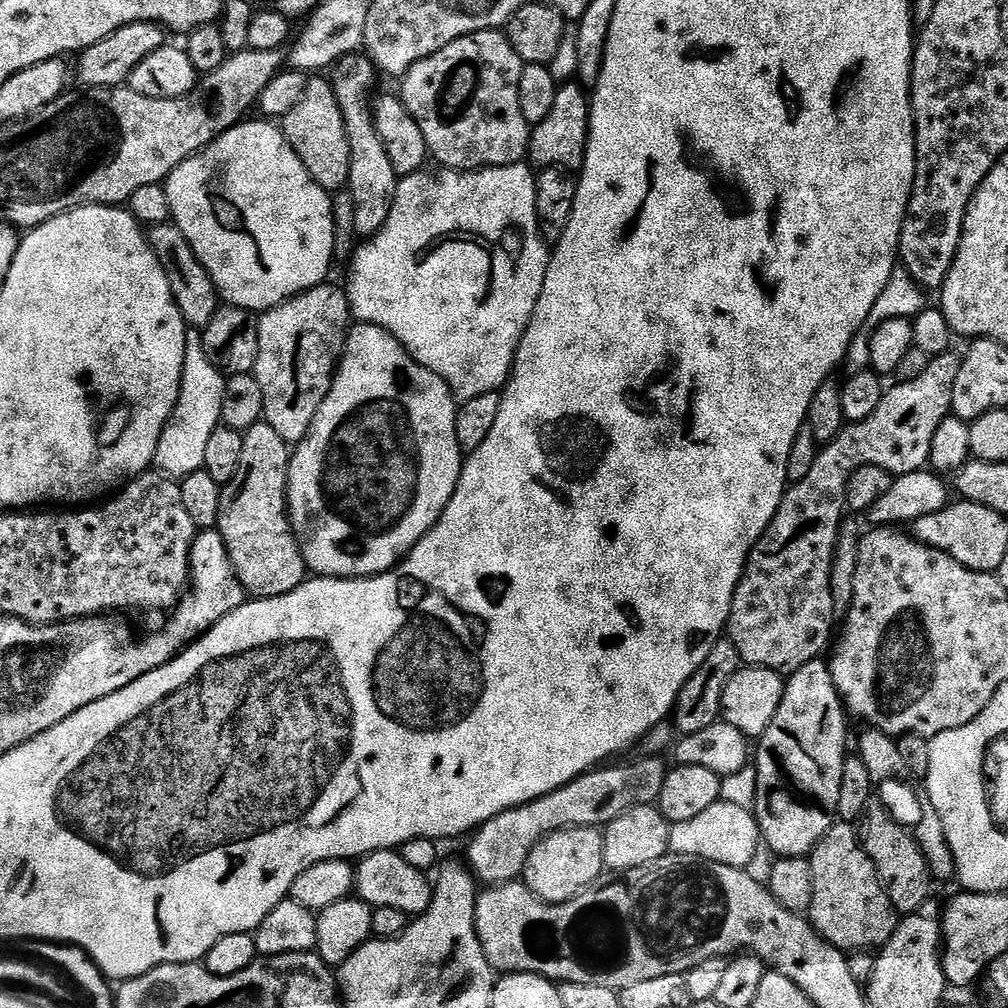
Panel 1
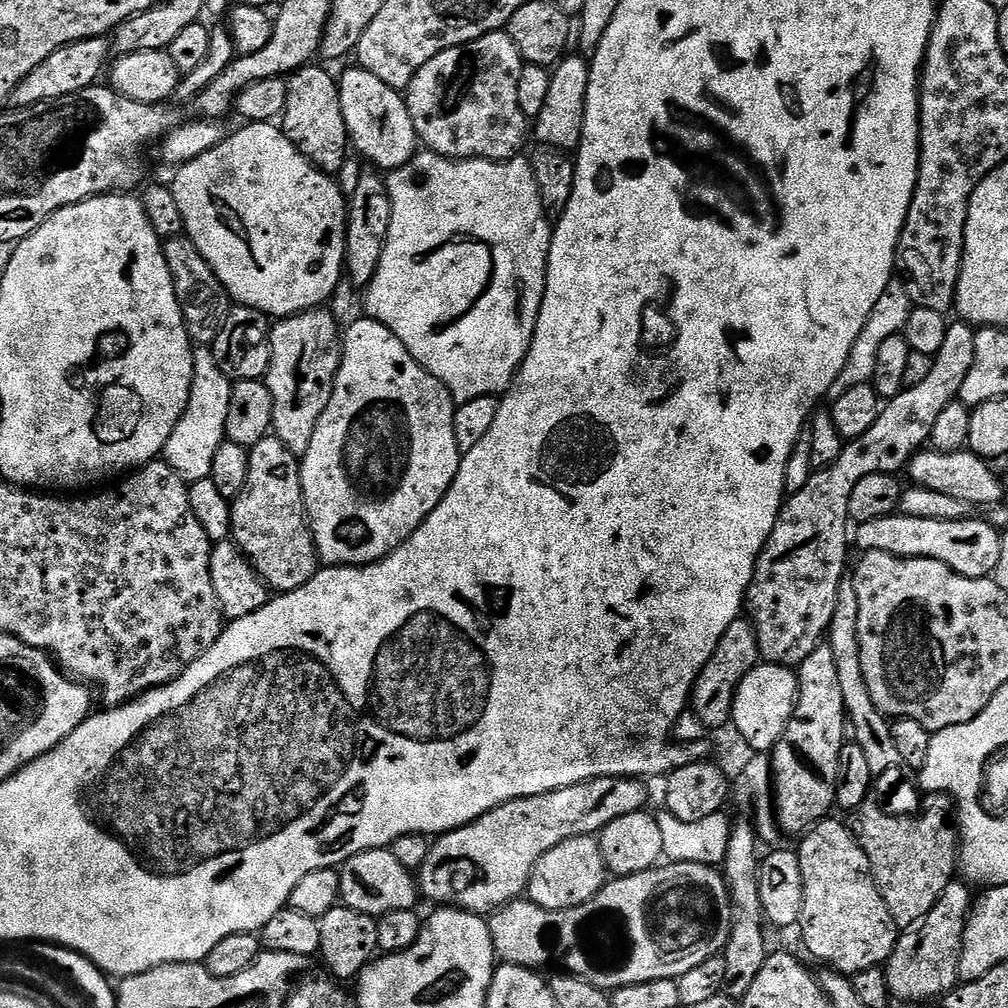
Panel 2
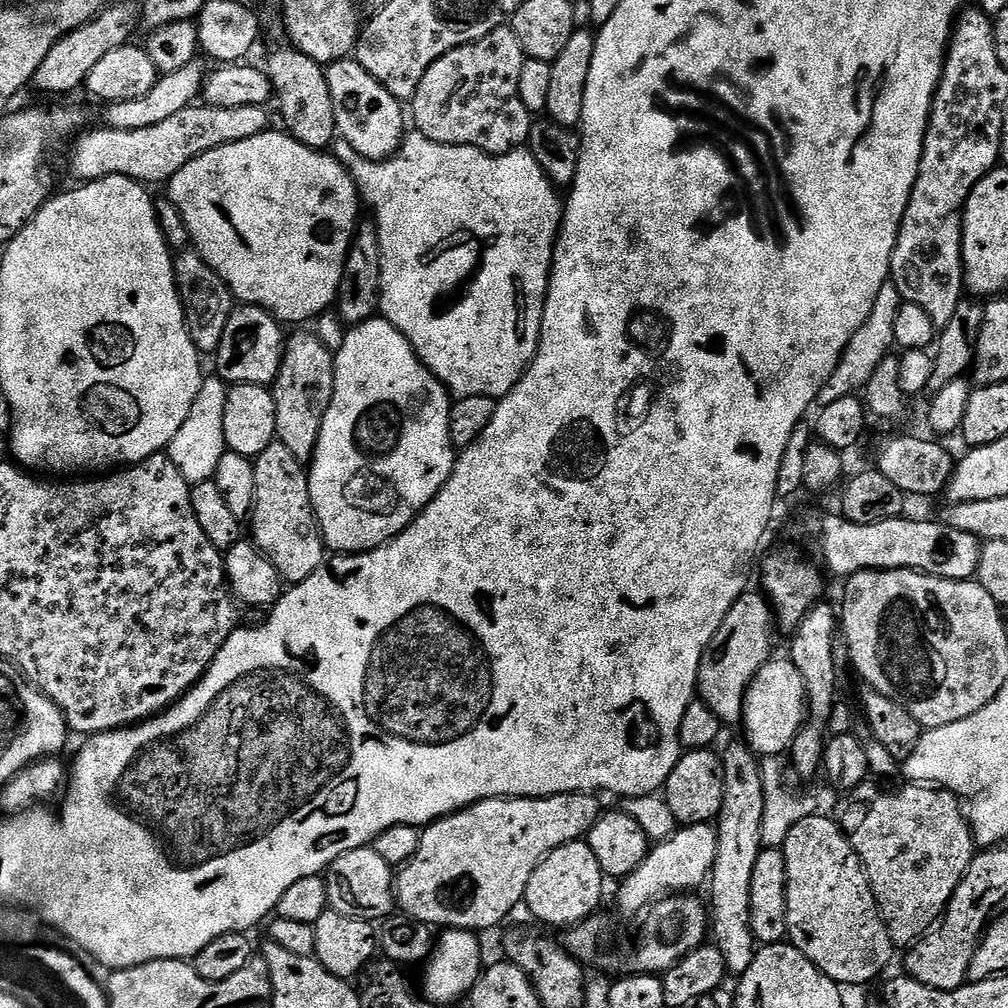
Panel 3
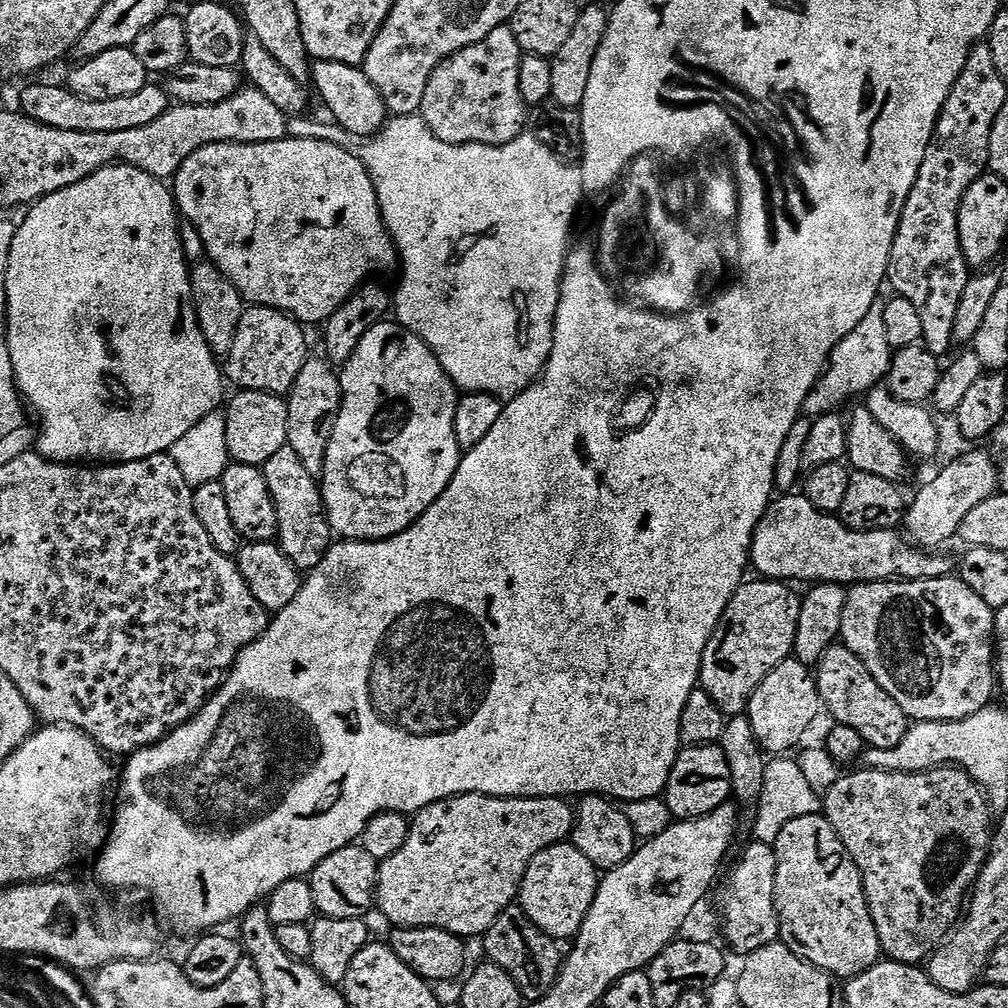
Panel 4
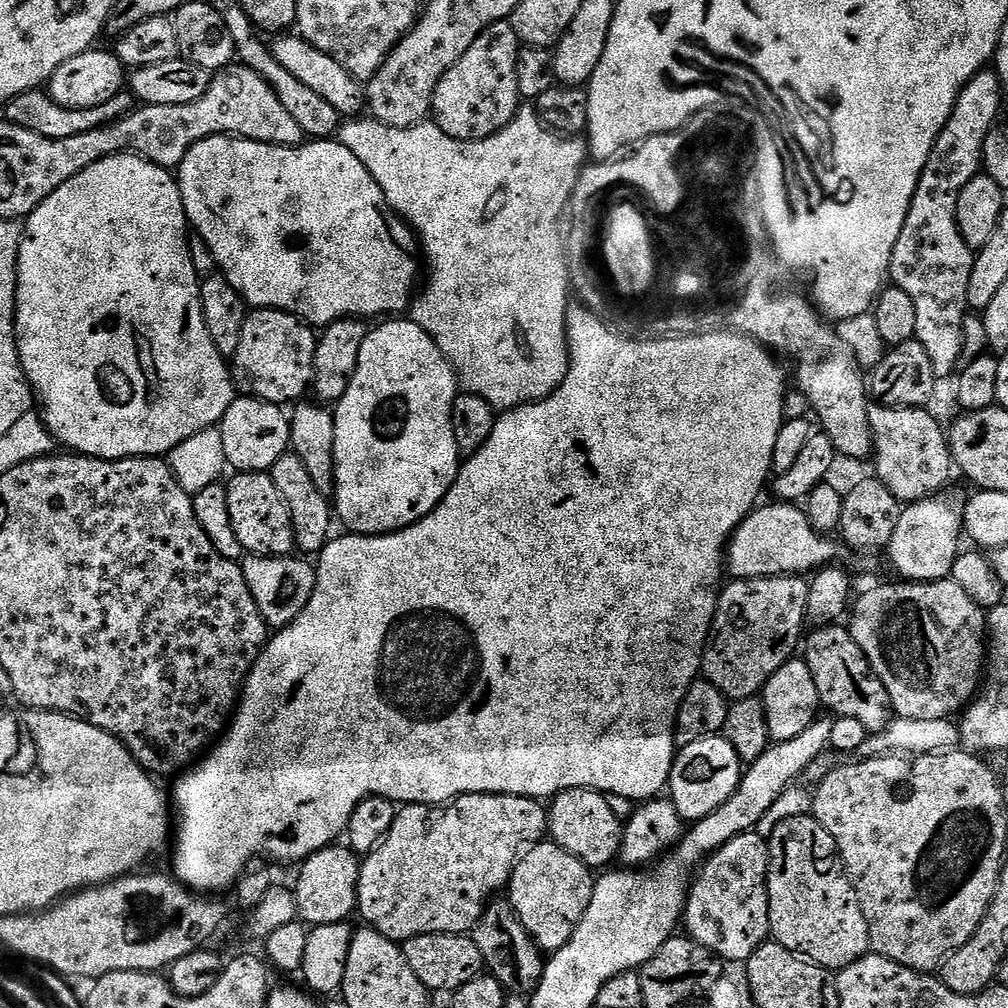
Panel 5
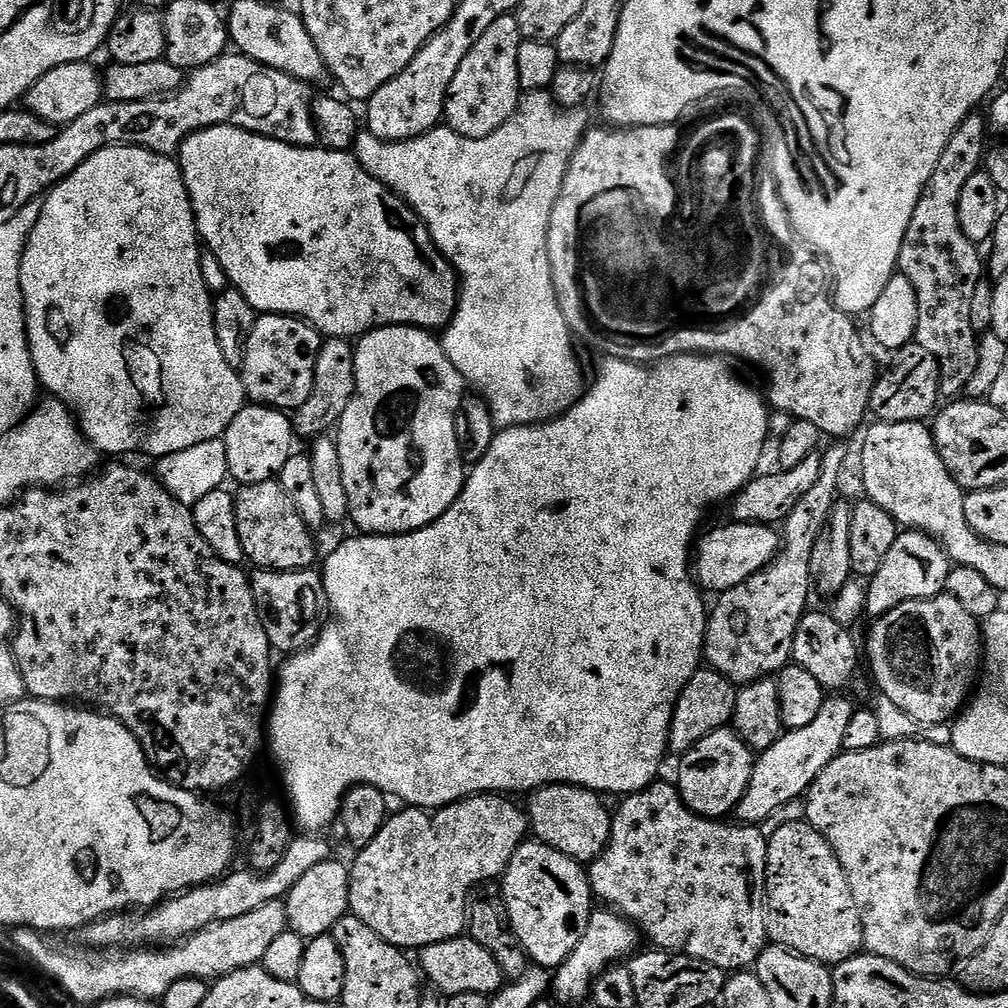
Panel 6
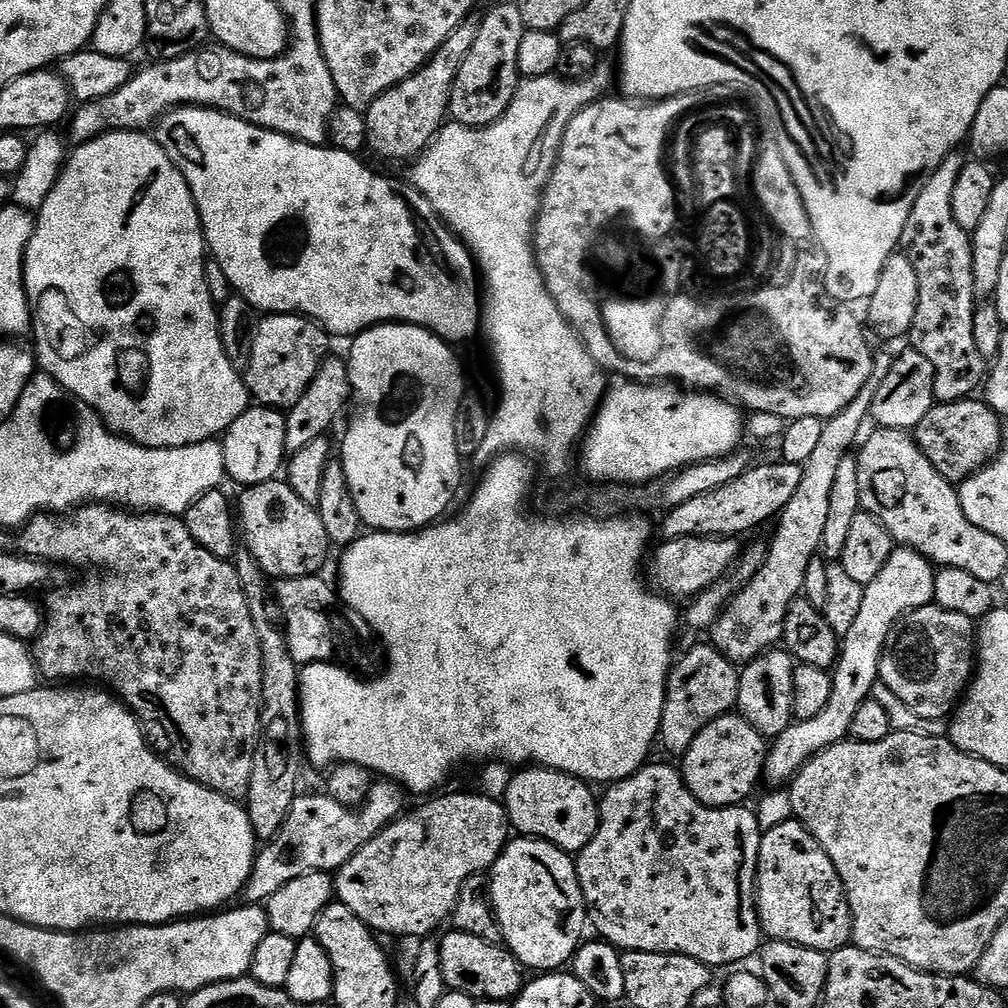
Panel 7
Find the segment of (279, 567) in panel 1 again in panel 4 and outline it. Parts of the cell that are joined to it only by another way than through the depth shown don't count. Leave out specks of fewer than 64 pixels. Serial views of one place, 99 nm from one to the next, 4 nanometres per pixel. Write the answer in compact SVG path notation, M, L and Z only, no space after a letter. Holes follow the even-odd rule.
M287 446L277 450L262 467L278 514L276 535L280 548L295 568L307 574L318 566L318 562L322 562L334 543L334 533L324 512L324 495L320 492L317 477L306 471L302 458L298 458L298 453Z

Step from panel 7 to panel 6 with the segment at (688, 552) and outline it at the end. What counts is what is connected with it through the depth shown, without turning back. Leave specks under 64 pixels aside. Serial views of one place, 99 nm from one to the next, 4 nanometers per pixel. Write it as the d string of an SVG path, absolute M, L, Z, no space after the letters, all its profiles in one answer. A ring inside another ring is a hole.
M731 523L724 524L721 528L714 529L713 532L706 533L707 531L705 531L694 545L695 579L698 581L701 589L708 591L709 588L713 594L725 592L742 582L746 582L746 578L750 578L754 574L761 572L774 559L777 552L780 551L782 536L773 525Z

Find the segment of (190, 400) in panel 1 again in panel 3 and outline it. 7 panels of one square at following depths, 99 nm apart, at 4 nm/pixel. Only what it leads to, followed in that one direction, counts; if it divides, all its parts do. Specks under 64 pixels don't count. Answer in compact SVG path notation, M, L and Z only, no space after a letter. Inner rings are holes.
M219 378L205 379L202 390L190 410L190 418L182 422L182 430L178 430L178 434L166 449L166 455L174 462L174 466L178 466L178 470L187 478L189 485L213 479L218 470L218 462L222 462L222 454L228 446L224 429L228 390L229 385Z

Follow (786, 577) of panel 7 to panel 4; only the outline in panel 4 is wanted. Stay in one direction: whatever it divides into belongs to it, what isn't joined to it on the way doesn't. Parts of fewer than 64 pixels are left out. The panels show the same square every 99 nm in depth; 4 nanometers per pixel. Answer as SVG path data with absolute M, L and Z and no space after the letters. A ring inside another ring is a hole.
M763 578L755 579L756 580L749 579L747 582L741 584L740 589L734 594L734 598L730 598L730 606L726 606L726 610L722 614L722 618L710 638L710 642L706 642L706 650L702 654L699 687L703 688L706 694L710 694L710 698L714 698L714 706L718 706L718 710L722 710L725 718L745 715L754 690L758 690L758 686L762 686L762 678L766 678L766 674L770 674L770 670L774 670L774 666L778 666L782 661L789 659L794 653L794 634L798 634L798 614L800 613L801 597L799 595L795 596L795 594L788 589L791 587L789 587L787 583Z

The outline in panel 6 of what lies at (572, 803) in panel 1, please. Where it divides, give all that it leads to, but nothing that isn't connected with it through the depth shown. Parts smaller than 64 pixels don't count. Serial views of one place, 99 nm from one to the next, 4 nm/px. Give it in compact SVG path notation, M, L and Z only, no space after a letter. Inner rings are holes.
M481 794L460 800L457 804L448 804L444 808L437 808L435 811L408 806L403 809L405 812L400 812L397 816L396 813L389 815L388 820L382 826L382 830L378 830L378 838L374 838L374 842L370 842L364 848L359 849L355 853L356 861L351 861L348 873L350 878L348 907L351 915L357 916L362 922L366 922L366 926L370 926L370 930L374 930L374 934L386 938L386 942L390 942L401 950L409 950L408 948L419 950L434 942L446 942L450 938L461 935L468 926L470 893L473 891L471 888L475 884L482 883L483 880L492 880L495 876L496 879L503 877L504 872L508 869L510 858L520 849L520 845L525 843L526 837L529 835L530 825L527 811L521 805L519 808L518 805L511 804L508 800L511 799L504 794Z

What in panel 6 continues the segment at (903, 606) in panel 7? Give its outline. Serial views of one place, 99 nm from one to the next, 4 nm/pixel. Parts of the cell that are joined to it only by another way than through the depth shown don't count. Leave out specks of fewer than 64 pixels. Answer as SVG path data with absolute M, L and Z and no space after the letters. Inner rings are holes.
M917 530L901 531L894 546L890 546L882 566L878 566L878 574L867 581L867 615L878 617L903 600L921 600L941 595L948 586L949 567L948 554L937 540ZM844 694L829 695L822 702L822 710L818 710L818 718L814 718L810 726L785 731L774 746L755 757L748 789L734 813L739 823L759 826L774 814L774 810L786 806L786 802L801 799L818 774L822 774L822 770L826 770L826 766L844 751L846 729L857 709L857 705L851 704L846 697Z

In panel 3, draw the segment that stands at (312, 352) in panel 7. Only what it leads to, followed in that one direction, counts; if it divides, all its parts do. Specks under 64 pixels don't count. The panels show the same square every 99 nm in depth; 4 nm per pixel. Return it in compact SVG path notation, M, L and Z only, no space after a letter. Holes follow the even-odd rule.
M253 304L233 307L230 322L226 322L226 330L222 330L222 342L214 354L219 379L229 385L275 385L284 361L285 343L285 329L271 312L255 308Z

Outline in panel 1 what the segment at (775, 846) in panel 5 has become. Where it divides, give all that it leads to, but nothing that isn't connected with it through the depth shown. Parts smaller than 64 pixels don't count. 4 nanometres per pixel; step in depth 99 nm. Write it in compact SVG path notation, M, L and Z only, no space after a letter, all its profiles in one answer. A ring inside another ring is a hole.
M833 824L810 859L814 894L806 916L818 935L845 954L883 948L896 933L898 913L884 893L874 862L860 844L859 831L851 824Z

